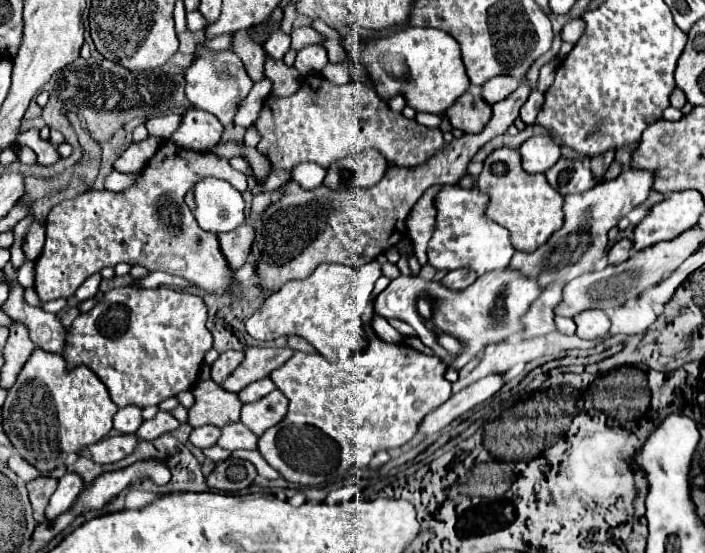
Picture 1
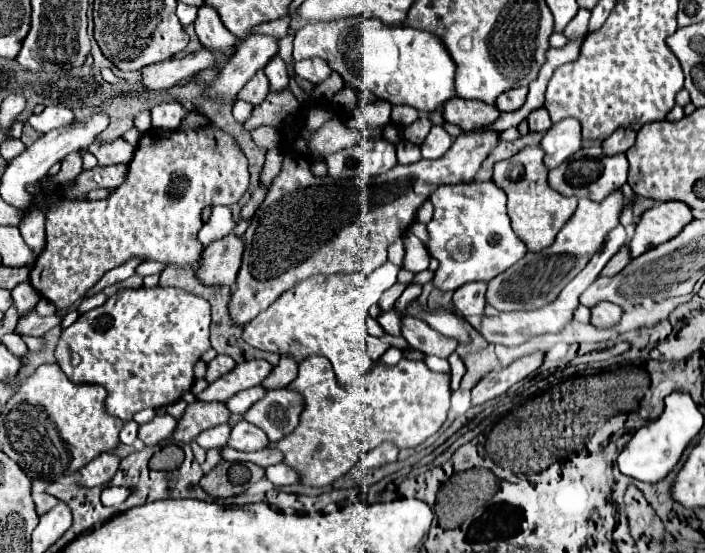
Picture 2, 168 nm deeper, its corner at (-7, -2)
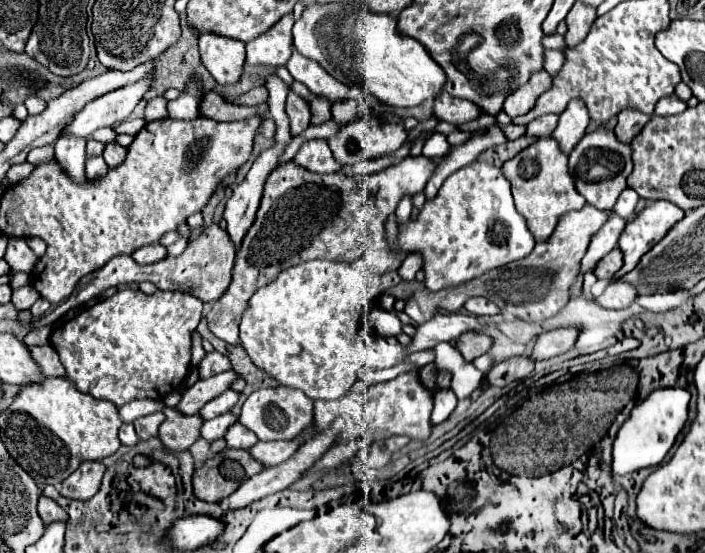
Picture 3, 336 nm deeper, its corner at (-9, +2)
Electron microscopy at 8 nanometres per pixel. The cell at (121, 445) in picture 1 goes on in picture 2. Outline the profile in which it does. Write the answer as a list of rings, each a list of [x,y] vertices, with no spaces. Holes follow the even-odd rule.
[[[104,452],[96,456],[92,462],[88,462],[84,468],[80,468],[80,484],[82,486],[102,486],[106,484],[118,470],[120,456],[114,452]]]

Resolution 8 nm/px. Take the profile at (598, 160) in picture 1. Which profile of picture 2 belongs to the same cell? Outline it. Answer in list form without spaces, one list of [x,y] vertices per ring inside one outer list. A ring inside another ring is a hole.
[[[622,128],[616,130],[616,134],[612,134],[608,140],[602,142],[602,152],[604,156],[614,156],[620,152],[628,152],[636,142],[636,132],[630,128]]]

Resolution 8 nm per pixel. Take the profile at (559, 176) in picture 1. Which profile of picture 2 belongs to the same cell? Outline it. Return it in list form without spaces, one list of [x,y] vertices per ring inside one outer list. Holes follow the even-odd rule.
[[[584,146],[580,152],[576,152],[572,158],[562,162],[558,168],[554,168],[548,174],[548,184],[564,194],[564,196],[576,196],[576,198],[590,198],[590,200],[604,200],[612,190],[620,188],[626,184],[628,176],[628,160],[626,154],[616,154],[616,156],[600,156],[598,148]]]

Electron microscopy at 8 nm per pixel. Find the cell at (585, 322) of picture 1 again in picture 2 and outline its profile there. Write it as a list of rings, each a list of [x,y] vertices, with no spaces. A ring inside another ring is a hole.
[[[600,302],[592,308],[592,326],[596,328],[610,328],[610,326],[616,326],[620,322],[620,316],[622,316],[622,310],[612,304],[612,302]]]

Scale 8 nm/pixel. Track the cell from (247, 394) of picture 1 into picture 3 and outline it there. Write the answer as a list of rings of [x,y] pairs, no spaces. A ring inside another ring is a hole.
[[[226,390],[226,394],[220,394],[220,398],[212,398],[210,402],[206,402],[206,406],[202,406],[202,410],[198,414],[202,420],[210,420],[214,416],[230,412],[230,408],[236,404],[236,400],[238,400],[238,392]]]

